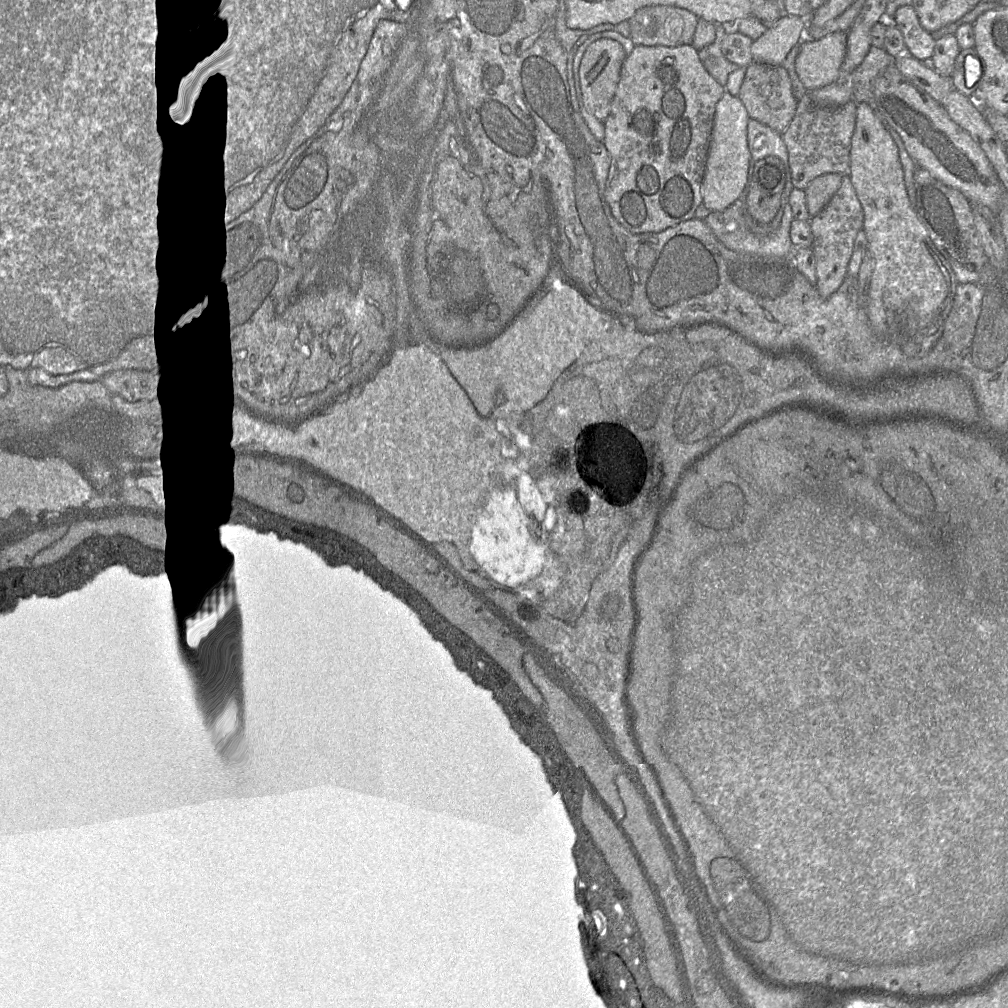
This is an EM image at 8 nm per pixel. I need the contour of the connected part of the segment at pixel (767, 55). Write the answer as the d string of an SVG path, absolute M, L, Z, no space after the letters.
M782 14L752 42L750 49L753 61L781 65L789 52L804 39L809 24L810 16Z

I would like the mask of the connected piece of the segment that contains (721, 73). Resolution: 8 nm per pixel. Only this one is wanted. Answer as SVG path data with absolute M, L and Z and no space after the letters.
M716 24L715 41L699 51L703 67L724 88L730 73L739 68L722 54L721 42L726 34L723 24Z

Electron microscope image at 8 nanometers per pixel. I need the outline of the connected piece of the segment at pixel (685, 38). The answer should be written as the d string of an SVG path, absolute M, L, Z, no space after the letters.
M654 5L639 9L629 20L630 39L635 46L678 47L692 45L698 17L673 6Z

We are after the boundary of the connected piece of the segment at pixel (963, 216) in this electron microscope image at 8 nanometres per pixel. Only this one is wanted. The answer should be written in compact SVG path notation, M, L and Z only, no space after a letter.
M917 166L913 175L914 209L928 231L939 253L949 262L959 284L978 281L981 270L989 263L977 232L971 203L958 190L934 178L926 169Z

